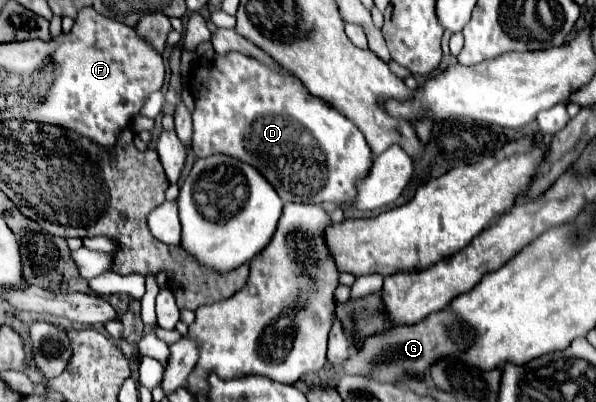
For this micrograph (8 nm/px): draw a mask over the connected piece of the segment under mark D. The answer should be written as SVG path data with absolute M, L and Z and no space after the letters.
M229 52L227 56L215 56L211 62L205 64L197 64L191 70L191 92L195 98L195 110L193 110L193 152L197 158L205 158L211 154L227 154L233 156L237 160L243 160L251 166L255 166L271 184L273 188L279 192L279 196L283 198L283 202L303 202L303 204L323 204L323 202L335 202L335 204L347 204L351 202L351 196L355 196L355 180L359 180L359 176L367 176L367 168L371 168L371 160L373 160L373 152L371 148L367 148L367 140L363 140L363 134L359 132L359 128L355 128L355 124L351 124L351 120L347 120L341 112L335 112L335 108L331 108L327 102L315 98L313 94L307 92L307 88L297 80L297 76L289 70L273 70L257 60L251 60L249 56L243 56L239 52Z

